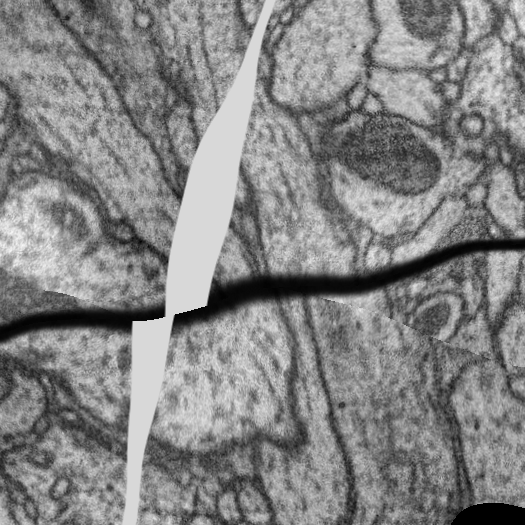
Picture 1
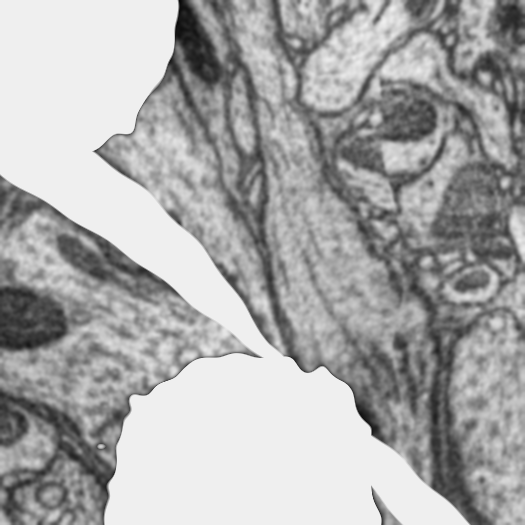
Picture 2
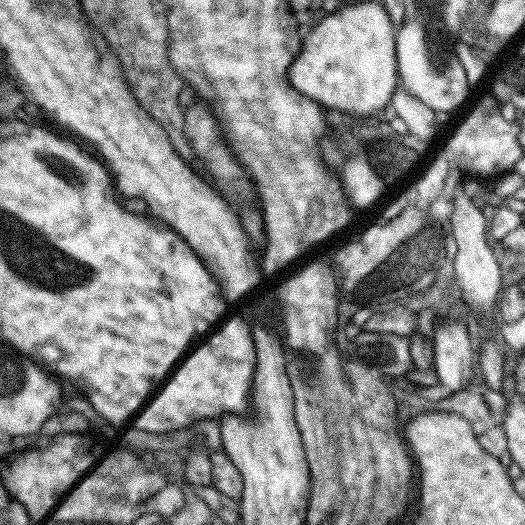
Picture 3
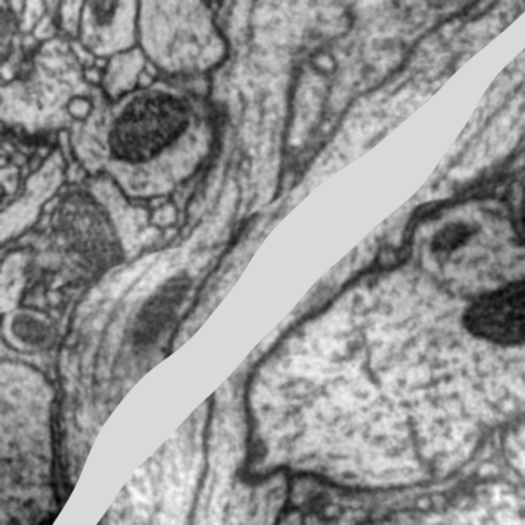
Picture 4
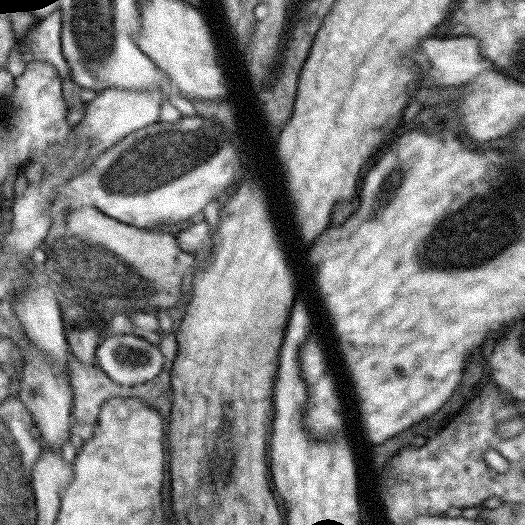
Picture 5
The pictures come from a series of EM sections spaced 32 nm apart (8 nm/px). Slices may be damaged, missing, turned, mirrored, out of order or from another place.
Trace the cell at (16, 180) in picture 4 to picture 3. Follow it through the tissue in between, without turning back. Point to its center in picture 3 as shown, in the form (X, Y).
(506, 221)

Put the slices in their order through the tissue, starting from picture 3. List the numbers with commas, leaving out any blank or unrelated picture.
3, 4, 1, 5, 2

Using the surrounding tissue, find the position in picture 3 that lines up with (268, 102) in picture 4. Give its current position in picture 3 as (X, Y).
(258, 133)

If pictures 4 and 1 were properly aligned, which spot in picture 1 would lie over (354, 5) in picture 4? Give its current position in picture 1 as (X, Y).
(150, 50)

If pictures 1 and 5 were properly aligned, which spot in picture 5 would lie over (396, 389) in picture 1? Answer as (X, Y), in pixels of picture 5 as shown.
(209, 395)

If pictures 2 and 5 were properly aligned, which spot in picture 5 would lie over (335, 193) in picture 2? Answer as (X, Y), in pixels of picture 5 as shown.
(237, 188)

